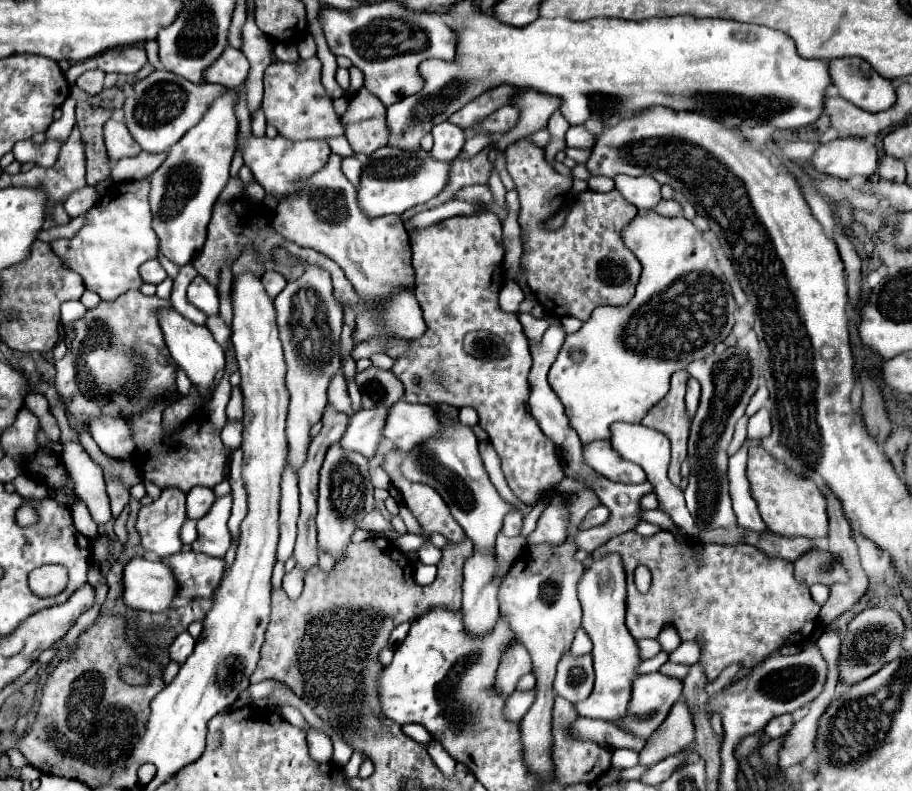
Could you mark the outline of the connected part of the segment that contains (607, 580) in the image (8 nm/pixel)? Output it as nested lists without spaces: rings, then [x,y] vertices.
[[[606,554],[594,560],[578,582],[578,598],[582,602],[584,618],[582,628],[588,632],[594,642],[592,650],[593,667],[595,672],[594,690],[592,694],[574,704],[578,716],[600,718],[600,720],[618,720],[626,714],[626,706],[630,700],[632,680],[636,678],[636,668],[642,662],[638,656],[638,646],[632,634],[624,624],[626,616],[626,572],[620,554]]]

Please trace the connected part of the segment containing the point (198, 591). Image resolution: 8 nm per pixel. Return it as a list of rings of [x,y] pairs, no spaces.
[[[180,552],[166,558],[182,596],[210,598],[224,576],[224,558],[212,558],[198,552]]]

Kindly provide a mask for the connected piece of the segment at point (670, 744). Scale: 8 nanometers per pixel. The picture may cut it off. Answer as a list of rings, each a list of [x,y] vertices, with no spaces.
[[[678,700],[672,706],[672,714],[662,722],[662,726],[648,738],[646,746],[640,752],[642,766],[650,768],[658,764],[662,758],[668,758],[670,754],[678,754],[688,748],[688,744],[694,742],[694,724],[692,714],[688,706]]]

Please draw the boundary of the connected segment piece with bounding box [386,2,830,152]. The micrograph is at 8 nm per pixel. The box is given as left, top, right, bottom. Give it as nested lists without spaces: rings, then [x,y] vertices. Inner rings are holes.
[[[460,2],[454,6],[454,10],[448,12],[448,18],[456,30],[458,36],[458,58],[456,62],[444,62],[444,60],[428,60],[422,62],[420,66],[420,74],[426,80],[422,92],[404,98],[402,102],[396,102],[394,106],[388,108],[386,114],[386,122],[388,122],[388,146],[406,150],[406,152],[416,152],[420,150],[420,140],[422,136],[426,136],[434,124],[440,124],[444,120],[448,120],[456,110],[460,110],[462,106],[466,106],[470,100],[474,100],[476,96],[480,96],[482,92],[500,86],[500,84],[510,84],[510,86],[520,86],[520,88],[536,88],[542,90],[546,94],[554,94],[560,96],[564,100],[562,104],[562,114],[568,120],[570,126],[576,124],[584,124],[588,118],[604,118],[604,120],[622,120],[622,118],[632,118],[634,114],[640,114],[646,108],[652,106],[664,106],[664,108],[672,108],[676,112],[686,110],[686,112],[698,112],[704,116],[718,116],[718,120],[728,126],[728,128],[736,128],[742,126],[746,120],[748,122],[756,122],[756,124],[768,124],[774,128],[802,128],[808,126],[812,122],[818,120],[818,116],[822,114],[824,108],[824,92],[830,86],[830,76],[828,76],[828,64],[822,60],[808,60],[796,54],[794,42],[790,38],[786,38],[786,34],[764,28],[764,26],[756,26],[756,24],[742,24],[742,22],[734,22],[734,20],[714,20],[714,18],[692,18],[692,16],[674,16],[674,18],[648,18],[642,22],[626,22],[626,20],[616,20],[616,18],[592,18],[586,22],[574,22],[568,18],[538,18],[532,24],[524,26],[524,28],[516,28],[516,26],[508,26],[502,22],[496,22],[494,16],[490,14],[482,14],[472,2]]]

